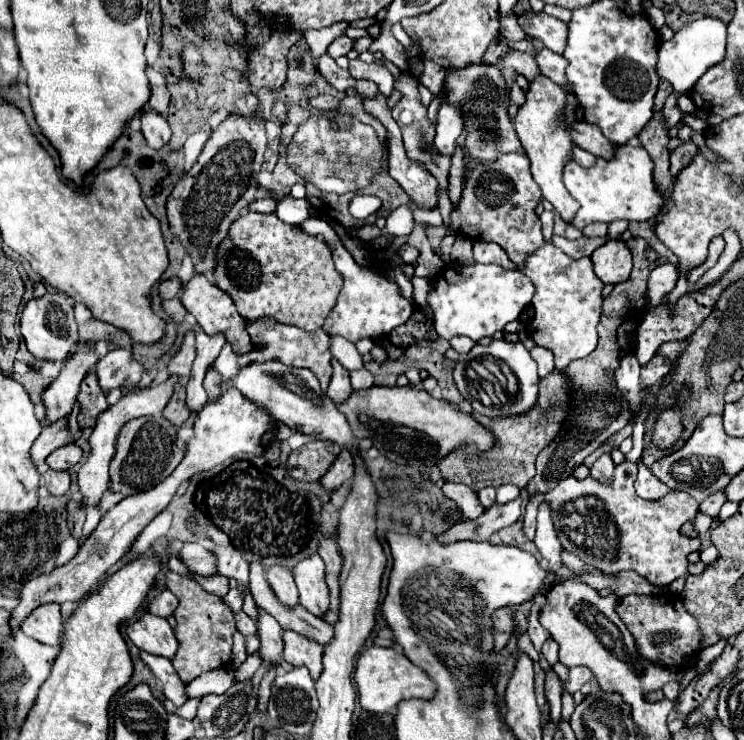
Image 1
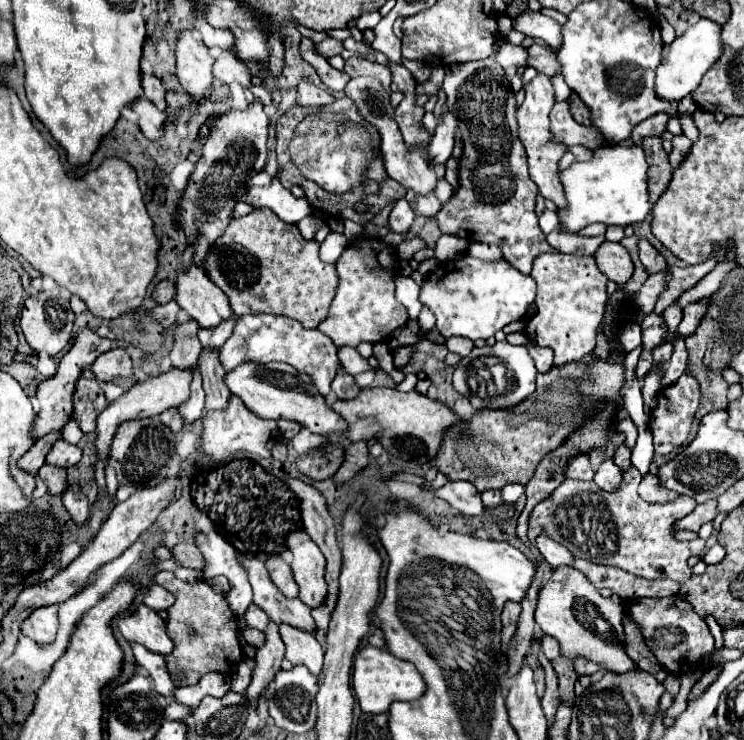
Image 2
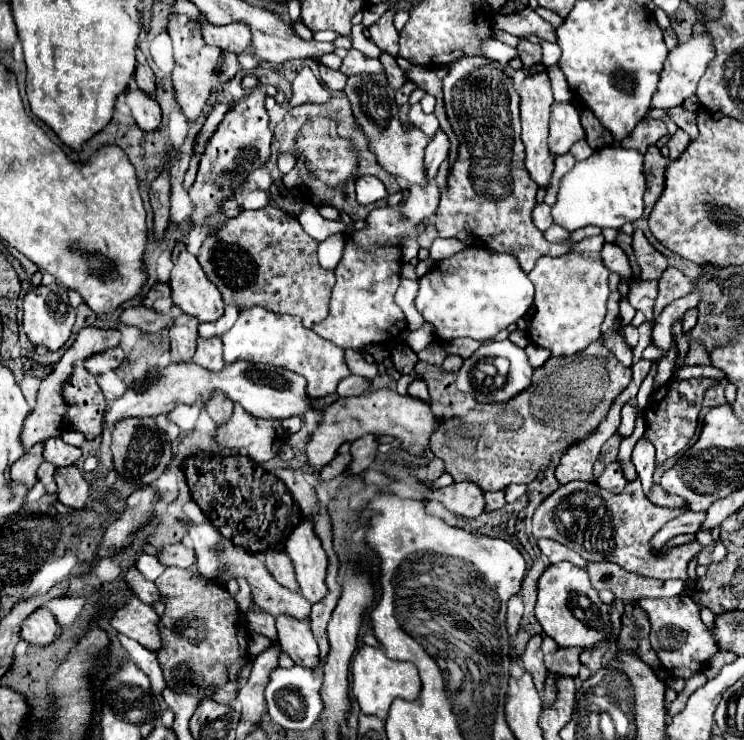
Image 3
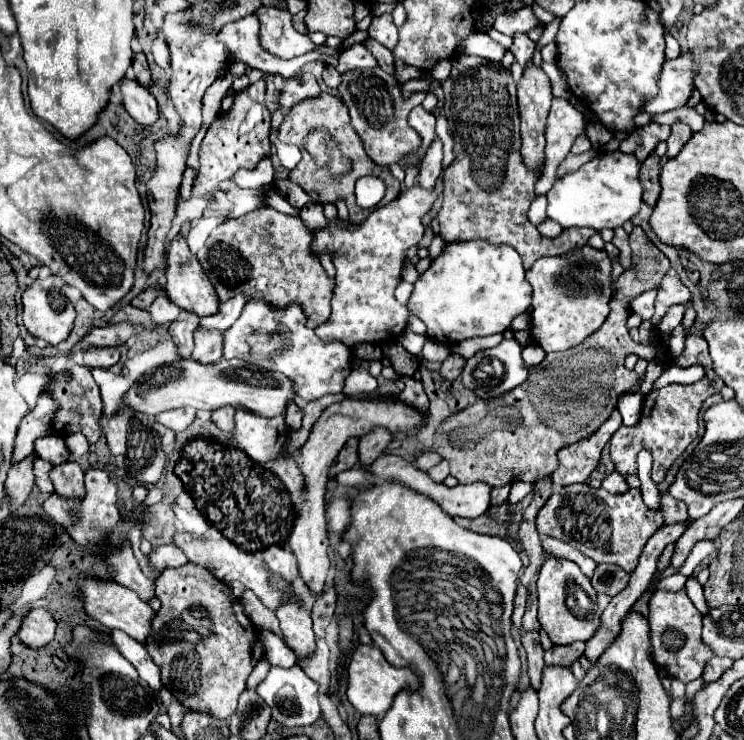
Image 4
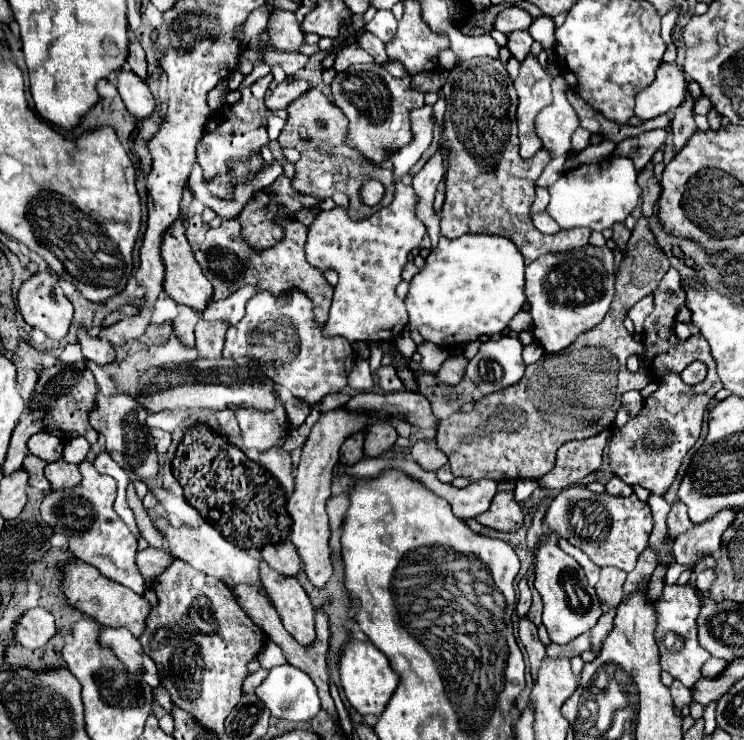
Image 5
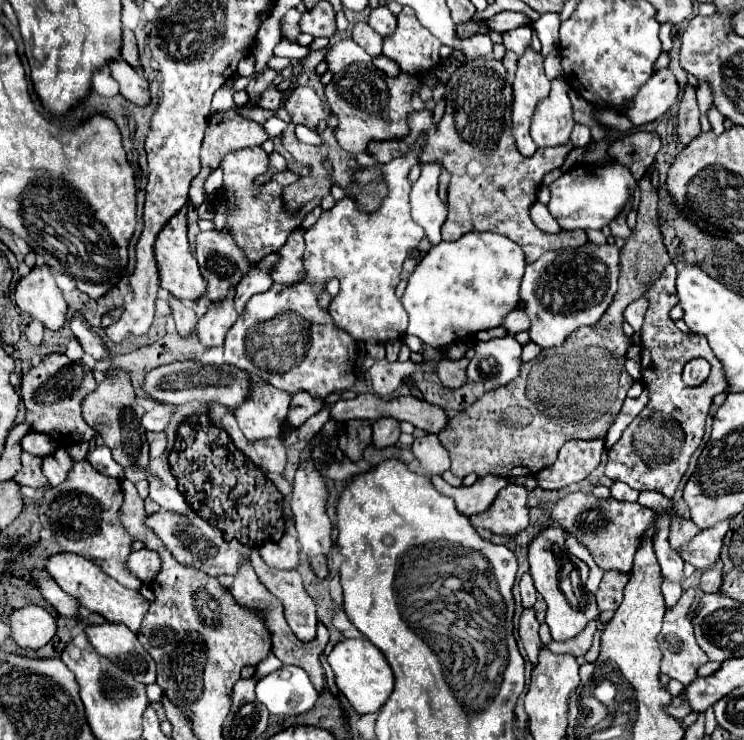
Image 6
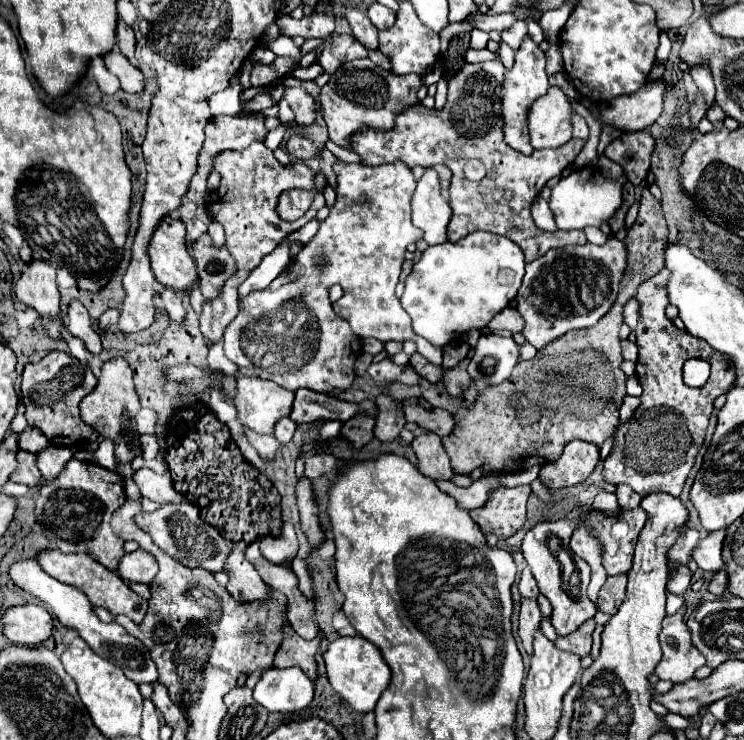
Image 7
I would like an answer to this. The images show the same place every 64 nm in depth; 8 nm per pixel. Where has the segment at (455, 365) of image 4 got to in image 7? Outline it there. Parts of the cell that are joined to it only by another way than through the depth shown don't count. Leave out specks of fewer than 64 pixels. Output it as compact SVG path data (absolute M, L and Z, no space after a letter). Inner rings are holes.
M468 358L462 360L456 368L452 370L444 370L444 386L446 390L452 394L452 396L460 396L470 384L472 384L472 378L468 376L466 368L468 368Z

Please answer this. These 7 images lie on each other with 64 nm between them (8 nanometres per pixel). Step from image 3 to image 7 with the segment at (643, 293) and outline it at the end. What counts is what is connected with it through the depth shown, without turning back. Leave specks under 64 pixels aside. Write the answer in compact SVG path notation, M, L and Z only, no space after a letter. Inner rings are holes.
M632 298L624 304L624 324L628 324L634 330L636 322L638 322L638 302Z

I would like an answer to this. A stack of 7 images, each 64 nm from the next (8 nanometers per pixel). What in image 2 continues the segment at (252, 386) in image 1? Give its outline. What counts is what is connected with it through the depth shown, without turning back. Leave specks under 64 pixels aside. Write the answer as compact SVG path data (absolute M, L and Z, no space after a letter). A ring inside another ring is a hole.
M244 362L240 366L236 366L232 372L226 372L224 382L228 386L228 390L238 396L244 406L254 412L260 418L270 418L270 420L296 420L300 422L304 428L312 430L318 436L326 436L330 432L342 432L346 430L344 420L332 412L324 398L316 392L312 380L294 370L288 364L278 364L278 362L270 362L270 364L254 364L254 362Z

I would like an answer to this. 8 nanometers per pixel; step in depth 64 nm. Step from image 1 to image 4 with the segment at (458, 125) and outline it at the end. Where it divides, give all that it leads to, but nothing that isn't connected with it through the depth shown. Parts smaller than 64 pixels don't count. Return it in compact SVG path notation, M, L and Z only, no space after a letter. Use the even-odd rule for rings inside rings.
M436 138L426 150L418 172L418 186L424 190L434 190L436 180L442 176L442 142Z

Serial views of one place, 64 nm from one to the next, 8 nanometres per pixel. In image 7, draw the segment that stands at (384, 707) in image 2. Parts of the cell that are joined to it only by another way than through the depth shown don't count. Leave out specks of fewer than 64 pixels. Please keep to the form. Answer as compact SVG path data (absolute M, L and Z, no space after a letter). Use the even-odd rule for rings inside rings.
M352 636L352 638L336 638L328 650L324 652L326 674L332 688L346 700L356 712L370 712L378 702L380 694L390 682L390 668L384 662L380 650L368 642L366 638Z

